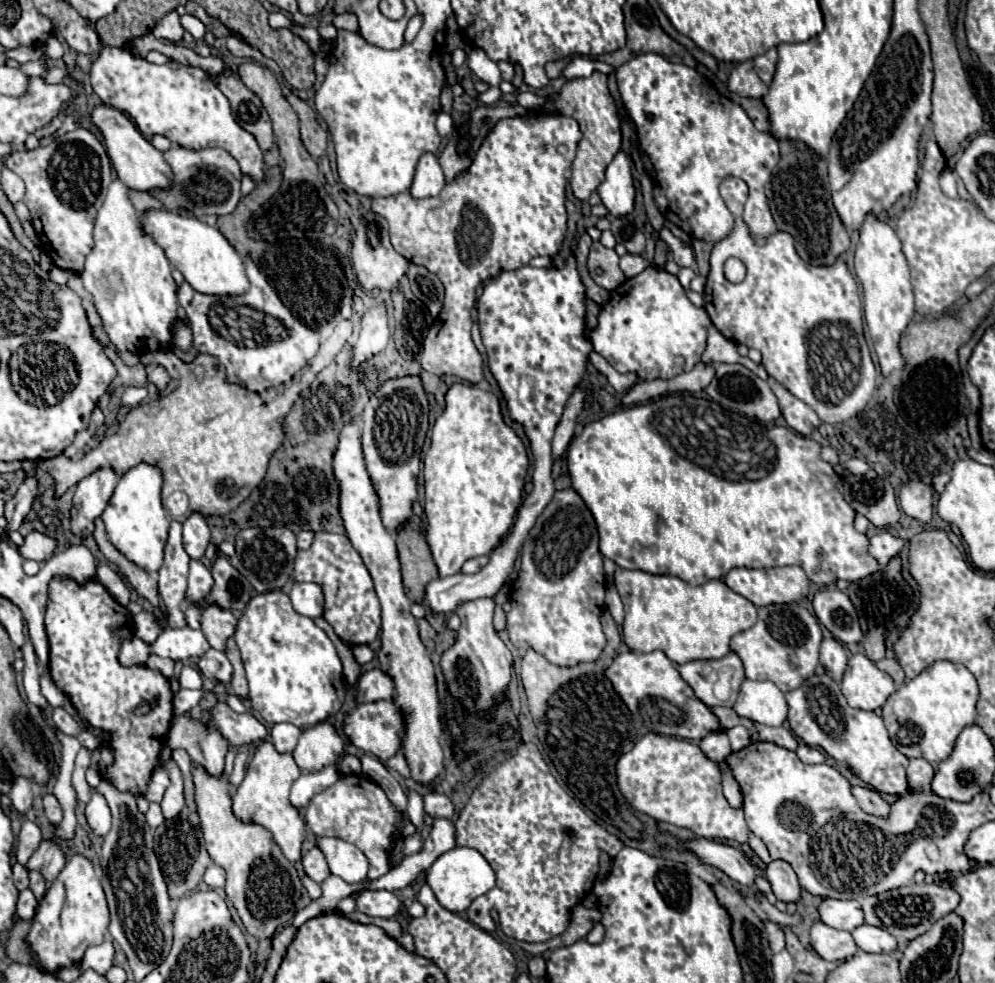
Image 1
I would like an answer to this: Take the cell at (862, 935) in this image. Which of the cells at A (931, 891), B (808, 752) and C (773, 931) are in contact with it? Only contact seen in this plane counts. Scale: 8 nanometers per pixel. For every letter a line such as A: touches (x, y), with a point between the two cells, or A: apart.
A: touches (885, 929)
B: apart
C: apart

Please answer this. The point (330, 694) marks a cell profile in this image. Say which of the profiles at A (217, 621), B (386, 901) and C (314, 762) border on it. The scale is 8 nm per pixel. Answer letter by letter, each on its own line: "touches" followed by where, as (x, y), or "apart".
A: touches (236, 625)
B: apart
C: touches (315, 724)

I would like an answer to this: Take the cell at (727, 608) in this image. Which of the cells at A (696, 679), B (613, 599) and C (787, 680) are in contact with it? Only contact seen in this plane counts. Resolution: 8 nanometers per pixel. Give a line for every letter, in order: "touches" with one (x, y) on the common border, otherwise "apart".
A: touches (702, 659)
B: touches (620, 600)
C: touches (743, 630)

